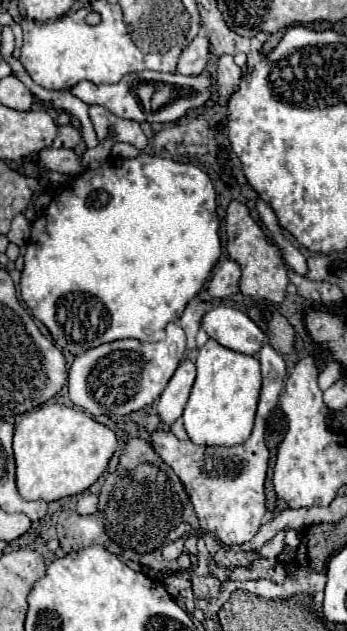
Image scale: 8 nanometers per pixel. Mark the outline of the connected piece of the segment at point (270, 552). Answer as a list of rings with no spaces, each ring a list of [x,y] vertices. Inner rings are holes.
[[[280,531],[280,533],[276,533],[274,539],[264,543],[264,547],[258,551],[258,557],[278,557],[284,549],[284,535],[286,535],[286,531]]]

